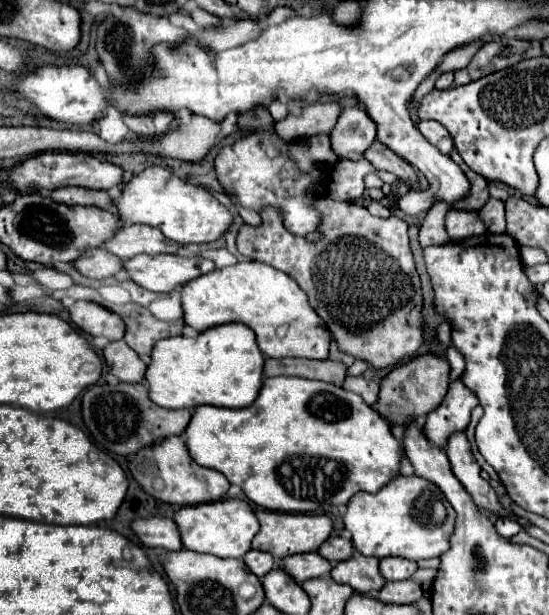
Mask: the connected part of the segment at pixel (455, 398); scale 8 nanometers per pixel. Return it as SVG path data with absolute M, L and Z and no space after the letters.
M461 379L451 383L449 393L443 399L443 405L439 405L439 409L431 411L429 417L425 419L423 433L425 433L427 441L433 443L435 447L443 449L447 445L447 439L453 433L467 429L467 425L471 421L471 411L477 405L479 405L477 397L471 391L467 391L467 387L461 383Z

